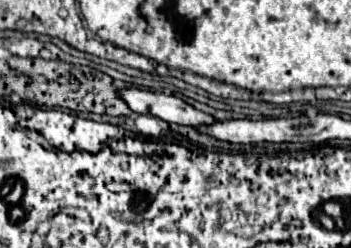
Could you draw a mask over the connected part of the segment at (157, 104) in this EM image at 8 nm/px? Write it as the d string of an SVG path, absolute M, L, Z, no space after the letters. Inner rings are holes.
M122 88L118 90L118 96L126 102L126 106L136 114L152 114L156 118L162 118L164 122L172 124L184 124L184 126L198 126L198 124L212 124L214 118L198 112L190 104L186 104L182 98L164 94L164 92L152 92L144 88Z

